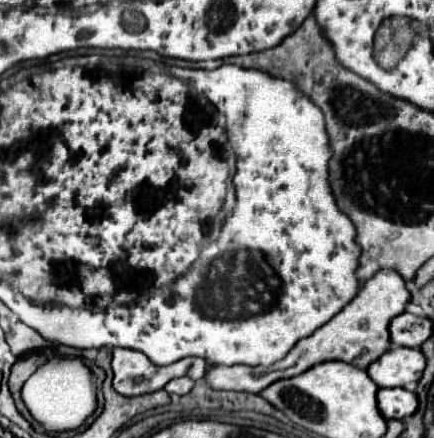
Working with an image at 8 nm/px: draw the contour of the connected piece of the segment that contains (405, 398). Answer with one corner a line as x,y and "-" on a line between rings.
380,389
380,411
386,419
406,419
418,411
418,397
406,389

